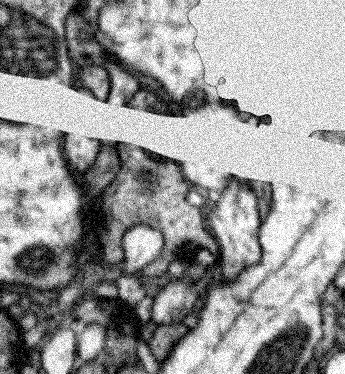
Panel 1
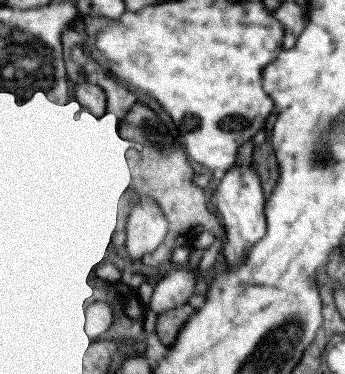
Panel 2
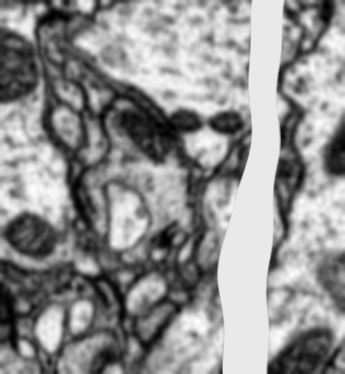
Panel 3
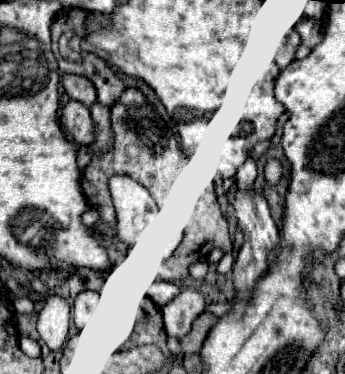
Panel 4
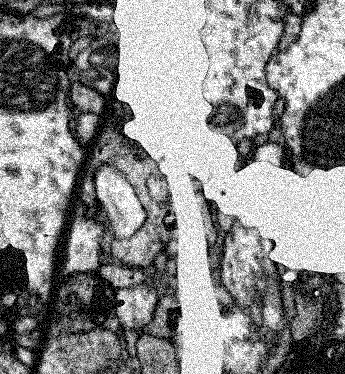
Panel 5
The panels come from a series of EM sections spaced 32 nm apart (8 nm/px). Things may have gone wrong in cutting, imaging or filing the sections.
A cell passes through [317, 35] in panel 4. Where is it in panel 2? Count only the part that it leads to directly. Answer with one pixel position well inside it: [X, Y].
[295, 18]

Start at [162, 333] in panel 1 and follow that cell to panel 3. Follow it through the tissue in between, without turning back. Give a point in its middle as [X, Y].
[148, 329]

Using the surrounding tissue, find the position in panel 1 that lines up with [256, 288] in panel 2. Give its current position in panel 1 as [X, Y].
[252, 308]

